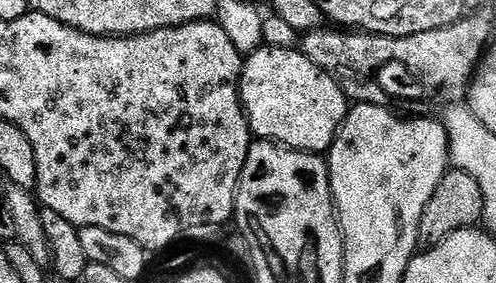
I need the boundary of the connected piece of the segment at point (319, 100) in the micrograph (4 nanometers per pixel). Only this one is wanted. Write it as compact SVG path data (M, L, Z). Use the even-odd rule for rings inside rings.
M263 47L255 53L249 54L245 58L242 66L242 83L240 86L242 94L242 109L246 112L246 118L250 124L250 132L255 138L264 141L273 141L288 149L301 149L303 153L316 153L319 155L325 154L329 150L330 144L338 138L338 129L342 125L342 120L346 118L348 112L348 98L344 90L333 79L322 73L316 67L316 63L312 63L312 59L308 59L297 48L293 49L272 49Z

